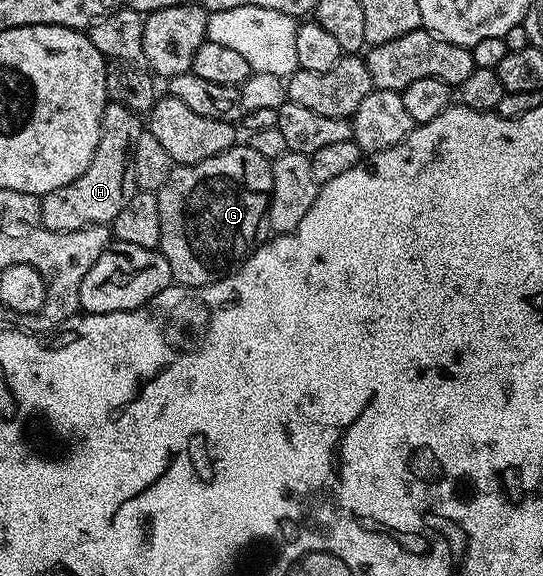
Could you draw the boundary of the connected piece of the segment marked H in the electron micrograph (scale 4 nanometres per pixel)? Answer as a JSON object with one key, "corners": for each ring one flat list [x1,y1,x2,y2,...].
{"corners":[[108,102,103,111,103,125,93,154,93,162,69,186,61,186,41,198,41,225,50,232,72,232,87,228,91,224,110,225,121,214,129,195,129,169,131,152,137,138,145,130,140,113,129,106]]}

